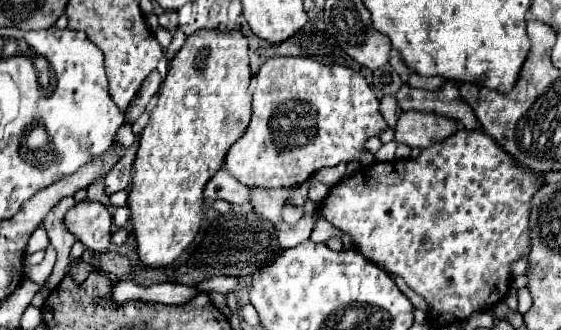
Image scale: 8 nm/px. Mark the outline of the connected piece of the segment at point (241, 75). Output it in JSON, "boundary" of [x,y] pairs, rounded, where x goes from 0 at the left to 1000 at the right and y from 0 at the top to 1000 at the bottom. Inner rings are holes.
{"boundary":[[[349,94],[346,106],[339,106],[332,118],[332,130],[324,136],[324,148],[317,155],[317,167],[307,179],[303,203],[299,203],[299,227],[289,252],[289,270],[282,276],[282,300],[271,318],[271,342],[267,342],[267,367],[257,385],[253,409],[250,409],[250,452],[242,464],[242,488],[239,488],[239,530],[235,530],[235,573],[228,585],[228,633],[232,633],[232,676],[239,688],[235,718],[242,730],[242,773],[253,809],[267,809],[267,815],[282,815],[282,809],[303,809],[335,748],[339,736],[349,724],[353,694],[364,670],[364,639],[367,639],[367,609],[364,609],[364,567],[367,555],[378,542],[378,530],[385,530],[385,518],[396,512],[396,494],[403,482],[403,458],[410,452],[410,439],[417,439],[435,403],[439,385],[446,373],[446,288],[442,288],[442,258],[446,258],[446,197],[442,197],[442,130],[439,112],[431,106],[431,94]]]}

